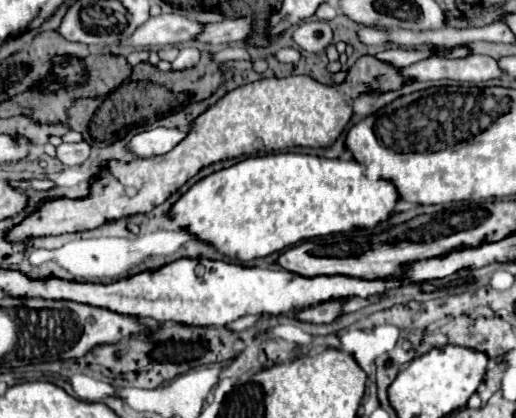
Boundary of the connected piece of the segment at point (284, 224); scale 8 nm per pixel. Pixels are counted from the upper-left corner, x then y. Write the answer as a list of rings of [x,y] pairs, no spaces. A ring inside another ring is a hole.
[[[286,152],[246,158],[230,168],[202,178],[172,206],[170,214],[178,226],[188,228],[192,234],[212,244],[224,256],[248,262],[254,258],[270,256],[274,252],[282,252],[304,240],[350,232],[354,228],[372,230],[380,222],[388,222],[394,216],[394,206],[398,204],[398,200],[398,190],[392,182],[384,178],[368,178],[364,166],[360,166],[356,160],[328,160]]]

